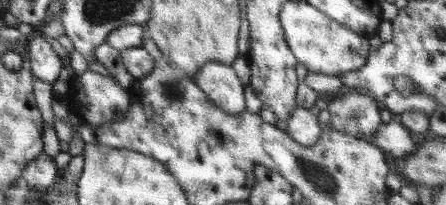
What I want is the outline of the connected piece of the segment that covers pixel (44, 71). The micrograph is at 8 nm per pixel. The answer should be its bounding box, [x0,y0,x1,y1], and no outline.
[26,34,62,83]

